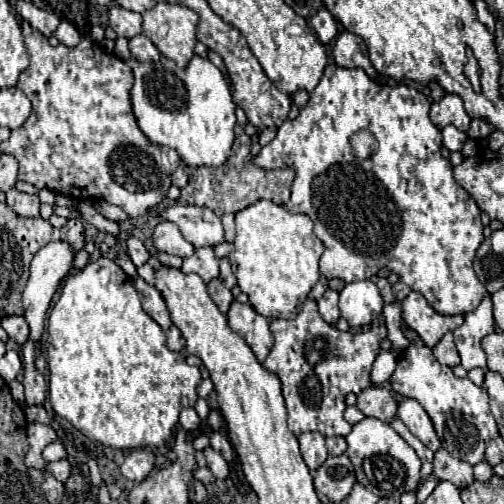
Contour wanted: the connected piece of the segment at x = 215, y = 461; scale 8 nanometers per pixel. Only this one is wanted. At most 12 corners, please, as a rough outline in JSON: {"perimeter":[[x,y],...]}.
{"perimeter":[[211,447],[203,449],[215,477],[229,475],[227,461]]}

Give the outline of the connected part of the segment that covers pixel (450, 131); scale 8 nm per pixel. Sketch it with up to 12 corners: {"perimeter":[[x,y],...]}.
{"perimeter":[[447,125],[443,145],[453,153],[461,151],[467,133],[453,125]]}

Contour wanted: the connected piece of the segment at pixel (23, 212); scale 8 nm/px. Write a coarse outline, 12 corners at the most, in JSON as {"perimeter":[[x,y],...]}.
{"perimeter":[[7,191],[7,205],[21,217],[39,217],[39,197]]}

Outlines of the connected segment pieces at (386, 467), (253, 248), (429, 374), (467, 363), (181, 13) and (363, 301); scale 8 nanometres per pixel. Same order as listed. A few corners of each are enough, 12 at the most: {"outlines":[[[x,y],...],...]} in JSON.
{"outlines":[[[353,425],[347,455],[361,485],[399,499],[421,459],[391,425]],[[305,213],[235,215],[229,261],[267,319],[295,317],[323,243]],[[425,345],[389,379],[423,405],[443,449],[469,465],[499,435],[489,397]],[[487,295],[453,331],[461,365],[485,367],[481,337],[493,329]],[[167,1],[143,33],[179,67],[193,57],[197,13]],[[371,279],[339,293],[341,317],[351,327],[371,323],[383,299]]]}

